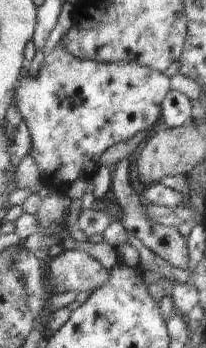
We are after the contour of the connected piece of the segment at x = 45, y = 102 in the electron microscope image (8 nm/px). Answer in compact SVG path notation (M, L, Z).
M57 46L53 52L45 56L45 60L42 66L38 70L31 69L31 74L29 78L23 79L22 84L19 86L16 95L16 104L19 106L23 117L26 119L26 126L30 129L32 135L32 150L29 155L35 158L35 161L40 165L42 172L44 173L45 180L49 182L49 185L57 186L59 190L63 193L67 193L73 182L77 180L87 180L92 182L95 180L95 176L99 174L99 169L101 168L101 156L113 148L115 144L119 142L130 142L134 139L134 136L141 134L146 130L151 130L159 120L161 116L164 116L164 103L169 97L169 94L173 91L171 90L171 78L167 74L162 74L157 70L153 70L152 67L143 67L140 63L99 63L96 61L87 61L81 58L77 58L69 50Z

